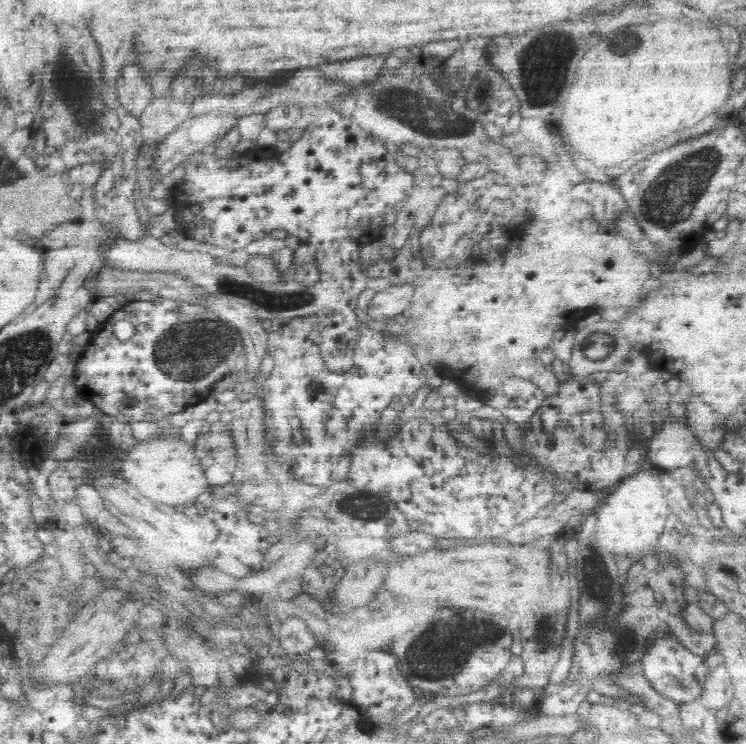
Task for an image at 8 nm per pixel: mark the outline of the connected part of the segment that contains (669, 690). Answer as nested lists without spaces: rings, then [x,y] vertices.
[[[660,638],[649,645],[642,666],[650,688],[660,697],[672,701],[677,706],[684,701],[699,701],[711,664],[712,660],[706,650],[692,652],[673,638]]]

